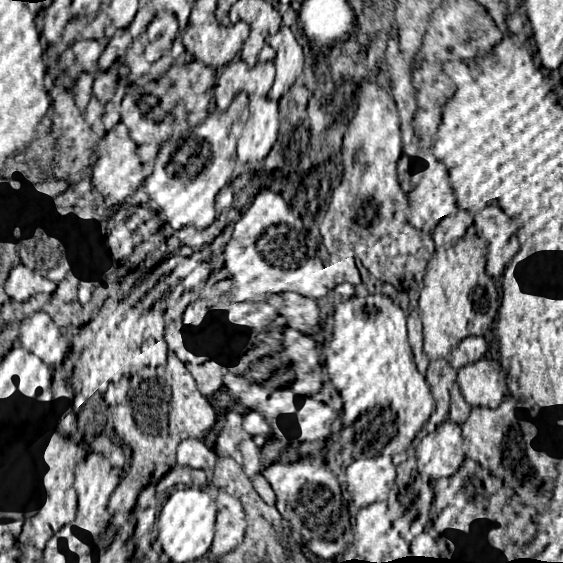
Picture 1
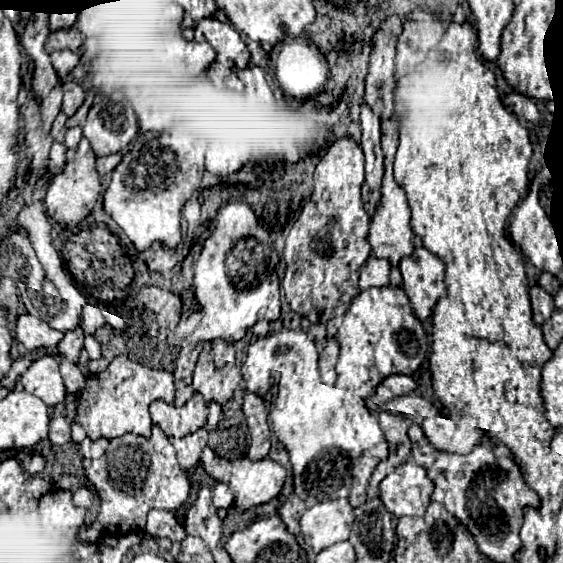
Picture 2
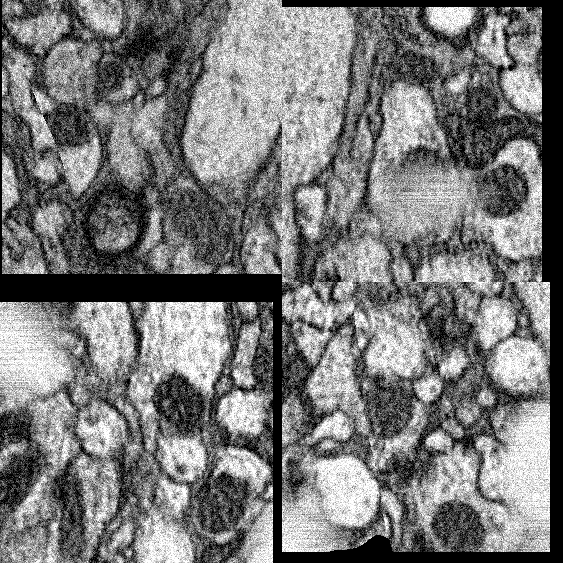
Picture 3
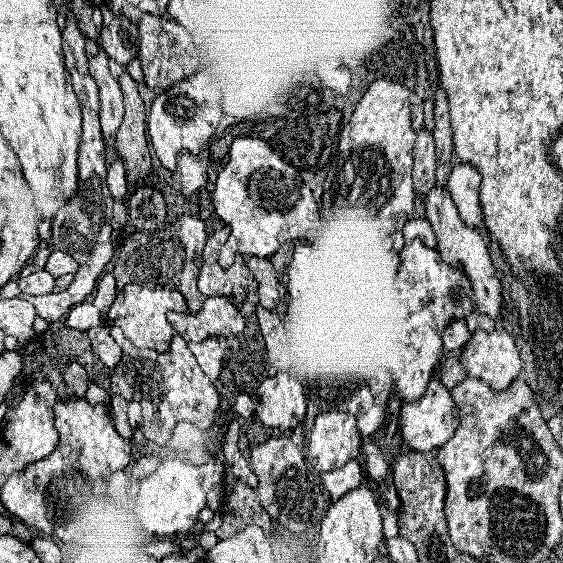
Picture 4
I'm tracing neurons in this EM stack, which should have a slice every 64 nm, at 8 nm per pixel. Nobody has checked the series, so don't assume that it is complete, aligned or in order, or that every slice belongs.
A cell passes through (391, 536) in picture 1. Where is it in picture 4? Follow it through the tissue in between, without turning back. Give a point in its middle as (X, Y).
(335, 483)

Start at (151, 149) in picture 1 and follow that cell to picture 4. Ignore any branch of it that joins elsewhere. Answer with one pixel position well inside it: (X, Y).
(135, 69)

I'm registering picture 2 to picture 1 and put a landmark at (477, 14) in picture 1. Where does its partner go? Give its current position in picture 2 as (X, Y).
(428, 15)

